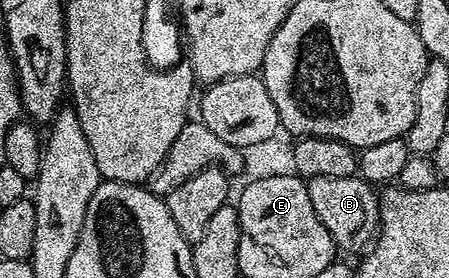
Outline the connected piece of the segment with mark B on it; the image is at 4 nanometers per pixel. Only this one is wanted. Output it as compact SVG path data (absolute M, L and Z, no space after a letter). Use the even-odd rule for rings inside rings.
M319 175L308 178L307 184L311 195L311 207L315 207L315 215L319 215L319 223L327 227L338 250L346 249L349 253L355 252L356 249L364 250L376 238L381 220L381 206L378 190L369 182L359 175L347 178Z

